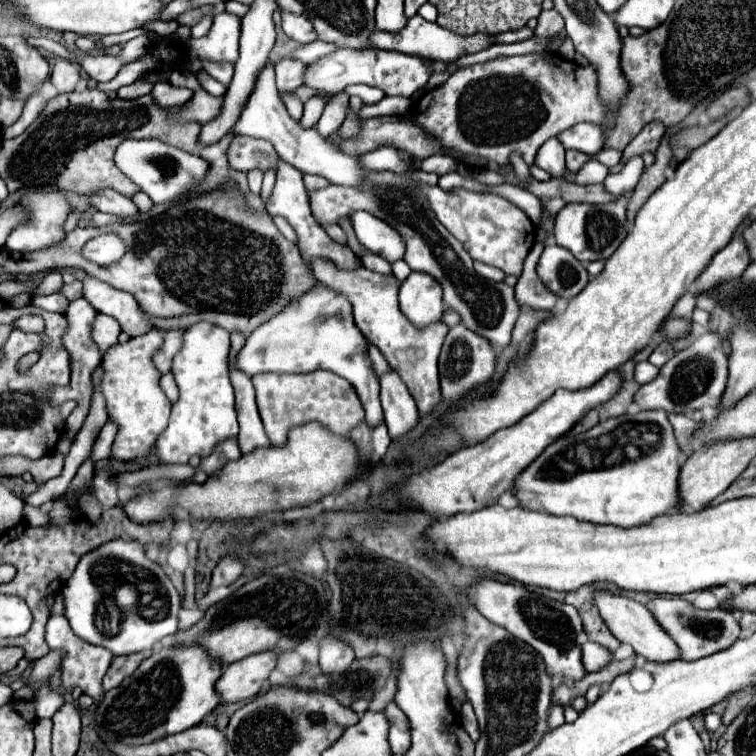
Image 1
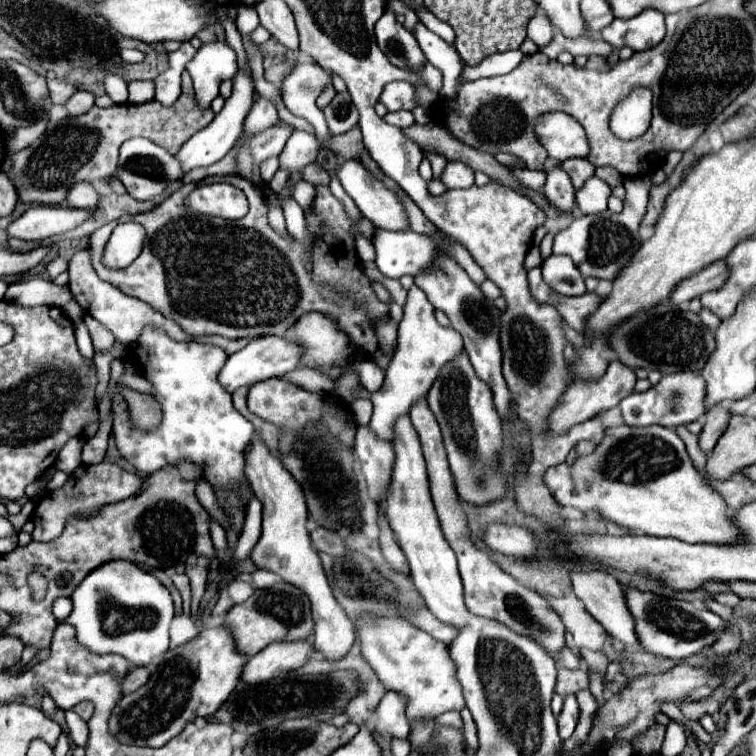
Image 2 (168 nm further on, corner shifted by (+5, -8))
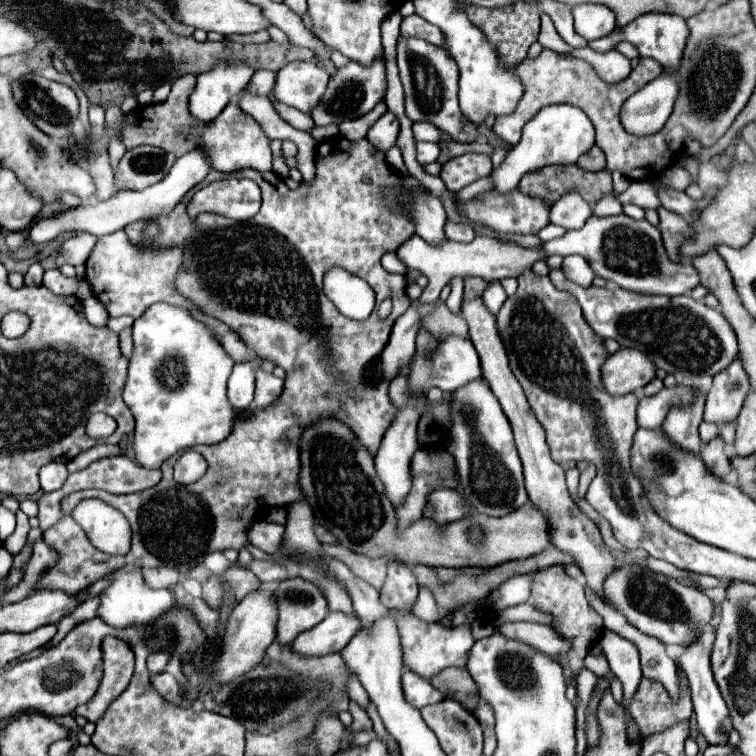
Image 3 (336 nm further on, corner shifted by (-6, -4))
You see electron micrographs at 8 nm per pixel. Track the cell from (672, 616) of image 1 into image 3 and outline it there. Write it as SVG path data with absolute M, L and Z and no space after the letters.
M638 565L616 569L604 583L604 595L628 619L630 625L666 645L674 643L680 647L688 647L690 641L696 641L702 635L716 609L716 603L700 589L668 579L660 573L656 575Z

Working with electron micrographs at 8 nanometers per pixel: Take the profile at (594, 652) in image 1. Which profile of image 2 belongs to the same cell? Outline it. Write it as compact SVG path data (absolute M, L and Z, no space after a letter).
M563 647L561 651L557 651L557 653L553 655L553 659L557 661L557 665L567 667L567 669L577 669L577 667L581 665L581 659L577 659L577 657L571 653L571 649L567 649L567 647Z

